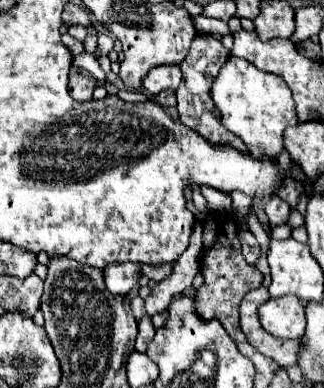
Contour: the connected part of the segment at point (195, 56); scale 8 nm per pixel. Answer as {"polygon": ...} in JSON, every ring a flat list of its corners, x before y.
{"polygon":[[211,34,195,36,187,58,179,64,181,72,183,72,183,82,177,88,177,110,179,110,179,120,185,122,185,126,191,126,193,130,197,130,203,138,209,138,209,142,231,144,231,146,237,146,239,150,247,150,245,144,241,142,241,138,237,138,235,134,225,130,225,126,221,124,221,118,217,114,217,108,213,106,213,100,209,98,209,86,213,84,215,76,219,74,219,68,225,64,225,60,229,56,231,56,229,50]]}

